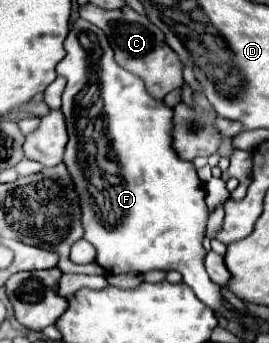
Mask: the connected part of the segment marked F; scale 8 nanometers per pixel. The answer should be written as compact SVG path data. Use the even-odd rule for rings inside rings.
M76 19L74 25L72 25L72 31L68 33L66 37L66 43L64 43L64 49L66 49L66 57L56 65L56 73L66 77L68 85L64 89L64 95L62 95L62 113L66 117L66 127L68 127L68 145L66 145L66 153L64 153L64 163L74 179L74 185L76 185L76 191L80 195L80 207L82 207L82 225L84 225L84 239L90 241L98 255L96 255L96 263L100 267L104 267L108 273L148 273L148 271L154 271L154 269L164 269L164 271L170 271L170 269L176 269L182 273L184 277L184 283L192 287L194 295L206 303L210 309L218 311L220 315L224 315L226 319L232 319L234 321L234 315L228 313L224 307L222 307L222 293L220 293L220 285L212 283L206 269L204 269L204 247L202 247L202 239L204 239L204 231L206 231L206 221L208 221L208 207L204 203L204 187L200 185L202 181L198 179L196 175L196 169L192 163L186 163L186 161L180 161L178 155L174 153L174 149L170 147L172 145L172 109L166 107L162 101L156 101L152 99L146 89L144 89L144 83L142 79L138 79L136 75L128 73L126 69L118 67L116 61L114 61L114 53L112 53L112 47L110 43L106 41L106 35L102 33L102 29L98 29L96 25L84 21L84 19ZM92 83L92 91L84 91L86 85Z

